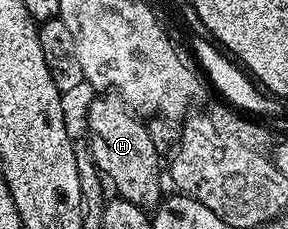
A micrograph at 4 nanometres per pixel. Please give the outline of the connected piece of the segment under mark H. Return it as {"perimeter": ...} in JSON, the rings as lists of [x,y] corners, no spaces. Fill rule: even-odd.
{"perimeter":[[[99,94],[89,106],[89,149],[101,174],[112,182],[116,195],[152,211],[162,201],[159,174],[162,157],[151,141],[146,123],[115,94]],[[111,95],[111,96],[103,96]]]}

